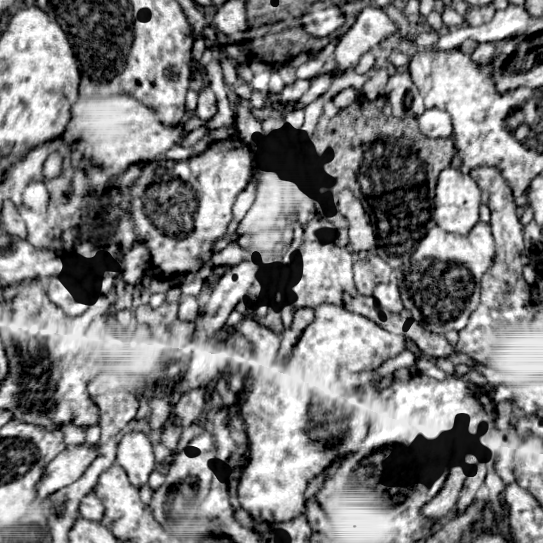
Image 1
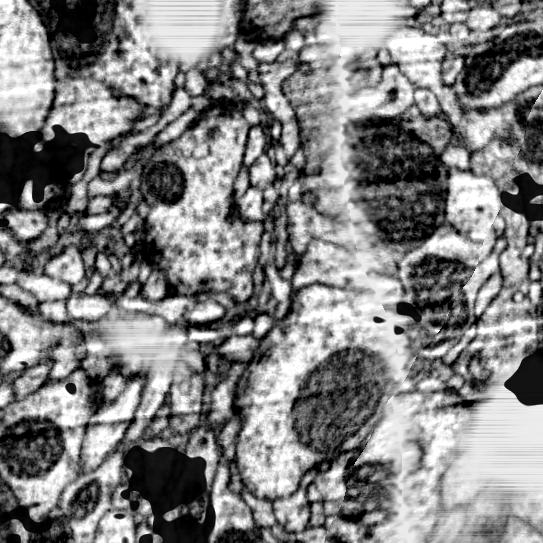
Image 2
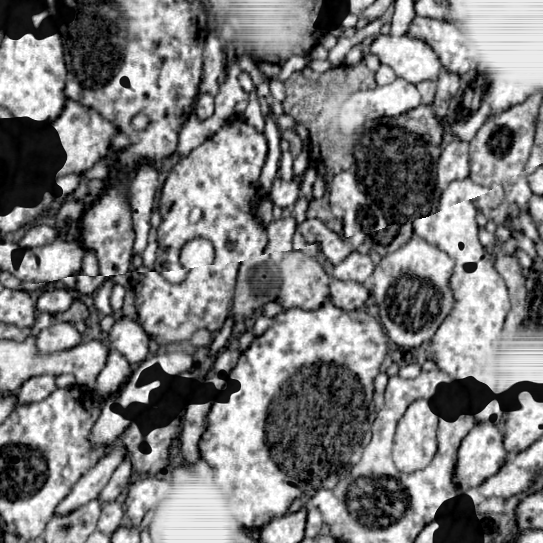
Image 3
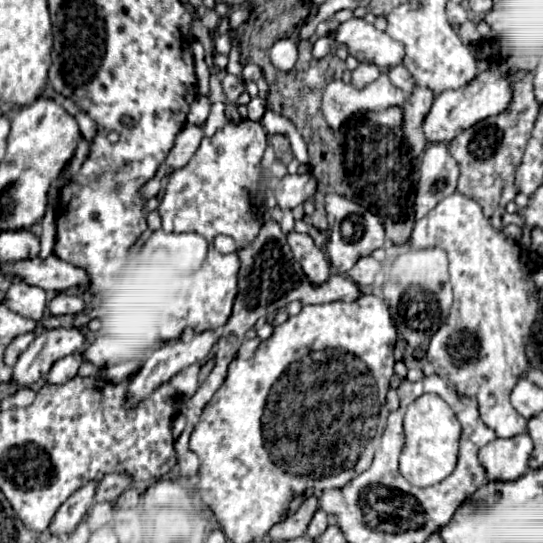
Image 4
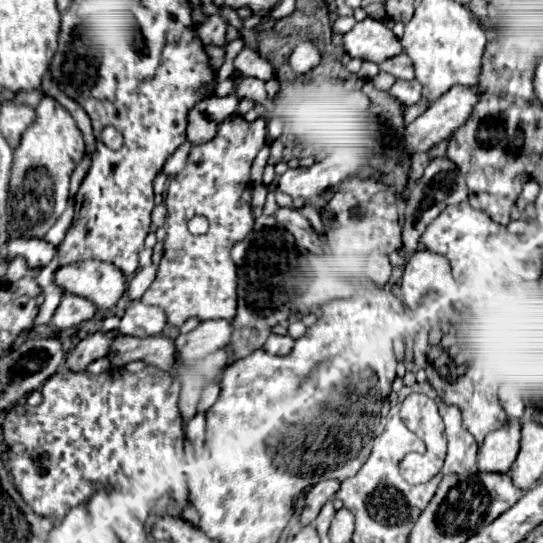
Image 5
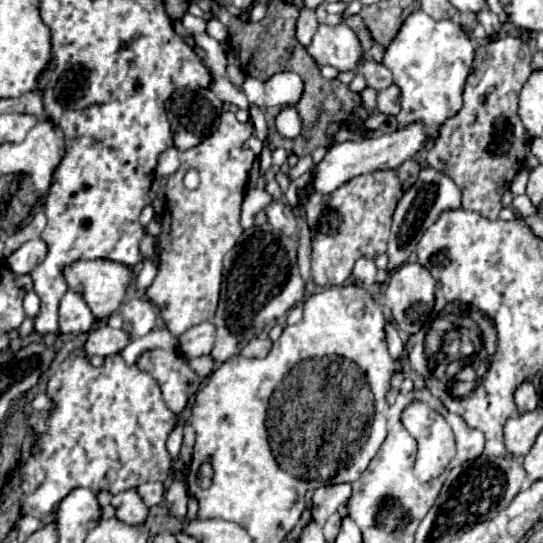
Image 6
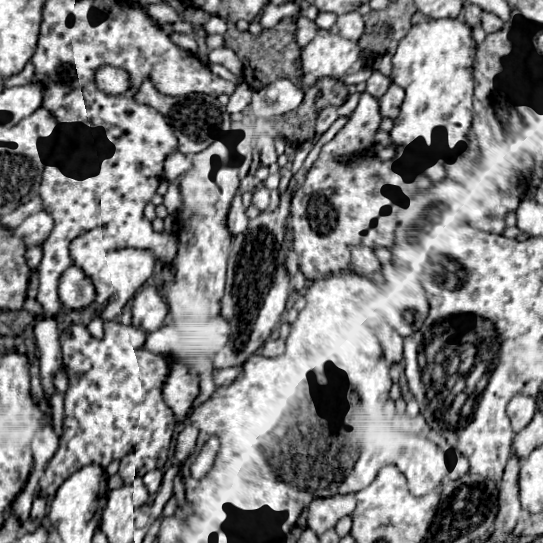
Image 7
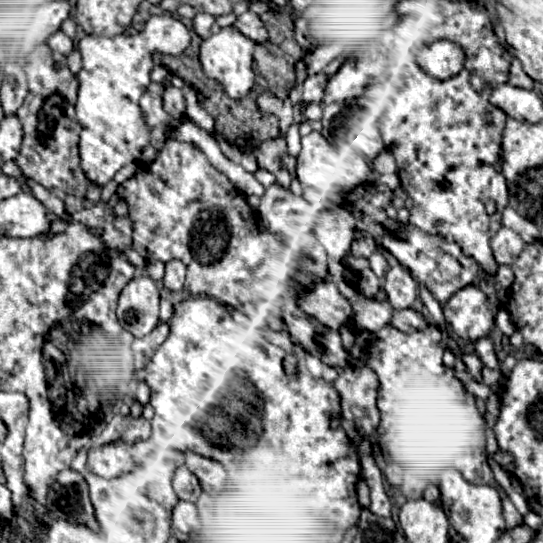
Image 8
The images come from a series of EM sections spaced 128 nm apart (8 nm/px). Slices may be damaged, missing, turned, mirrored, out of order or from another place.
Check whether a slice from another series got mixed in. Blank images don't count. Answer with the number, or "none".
none

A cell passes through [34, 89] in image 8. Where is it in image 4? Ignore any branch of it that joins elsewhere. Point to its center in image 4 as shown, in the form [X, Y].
[487, 153]

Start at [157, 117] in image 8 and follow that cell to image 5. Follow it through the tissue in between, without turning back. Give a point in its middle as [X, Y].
[409, 92]

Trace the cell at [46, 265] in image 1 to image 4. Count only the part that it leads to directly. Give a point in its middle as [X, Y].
[9, 246]

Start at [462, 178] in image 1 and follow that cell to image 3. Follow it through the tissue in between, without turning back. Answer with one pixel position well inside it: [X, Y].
[466, 346]

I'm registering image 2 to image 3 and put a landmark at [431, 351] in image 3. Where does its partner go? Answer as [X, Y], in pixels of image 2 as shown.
[441, 369]

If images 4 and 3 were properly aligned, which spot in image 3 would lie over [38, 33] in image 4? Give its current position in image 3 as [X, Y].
[50, 47]

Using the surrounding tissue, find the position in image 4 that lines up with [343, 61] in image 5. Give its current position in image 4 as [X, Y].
[319, 54]

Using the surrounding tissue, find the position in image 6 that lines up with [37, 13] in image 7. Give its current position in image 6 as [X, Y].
[38, 28]

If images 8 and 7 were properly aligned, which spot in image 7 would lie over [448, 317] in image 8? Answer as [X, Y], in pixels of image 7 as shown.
[99, 299]

